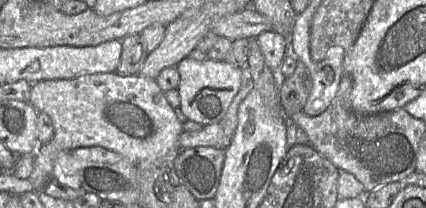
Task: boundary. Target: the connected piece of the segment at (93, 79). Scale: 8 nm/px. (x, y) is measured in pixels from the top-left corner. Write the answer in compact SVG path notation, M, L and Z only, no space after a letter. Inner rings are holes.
M107 72L86 74L72 79L41 80L30 84L28 103L38 112L46 113L54 126L52 139L38 145L34 153L33 170L28 178L33 185L33 191L44 191L46 183L52 177L54 160L61 151L100 146L135 163L149 162L155 166L173 167L174 159L182 150L179 148L179 136L184 130L155 79L138 74L121 76L116 72Z

